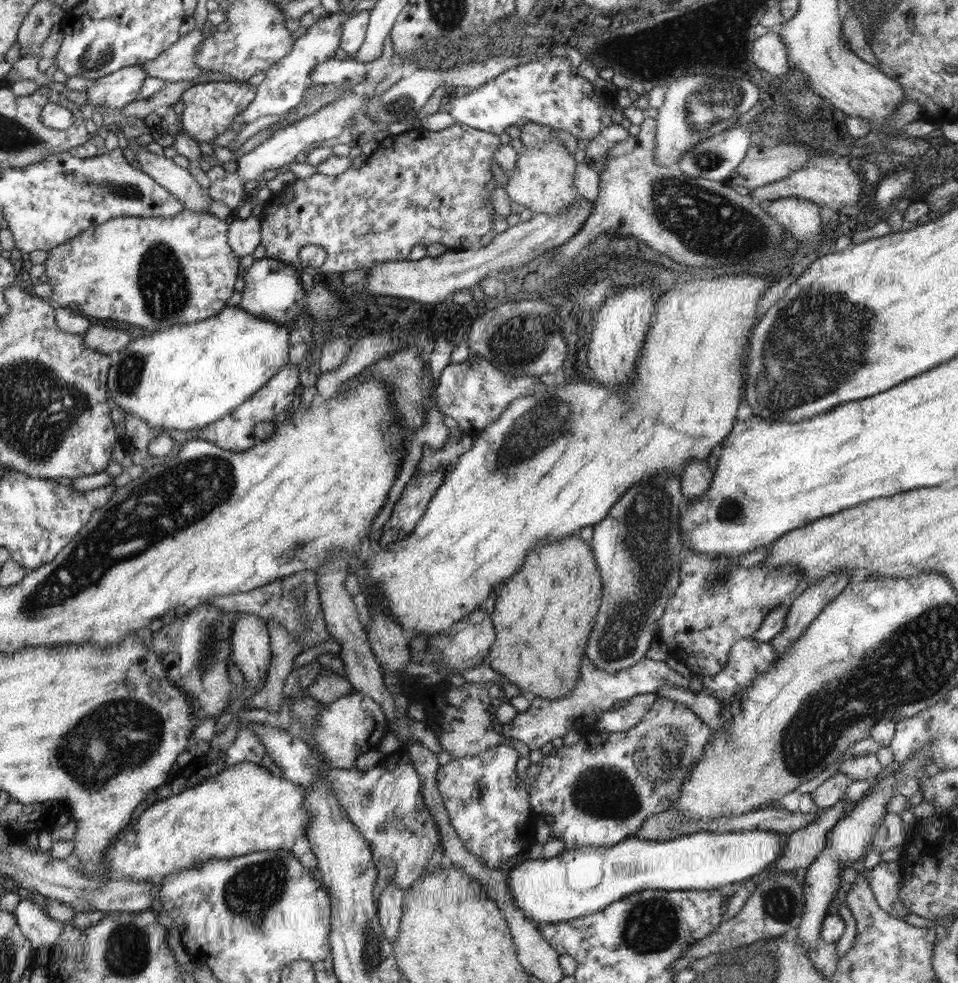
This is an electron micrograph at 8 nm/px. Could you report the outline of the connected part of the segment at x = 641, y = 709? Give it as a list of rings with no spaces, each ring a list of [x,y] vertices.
[[[657,694],[638,695],[628,699],[628,703],[619,709],[612,708],[603,712],[595,722],[599,731],[624,732],[634,728],[650,710]]]

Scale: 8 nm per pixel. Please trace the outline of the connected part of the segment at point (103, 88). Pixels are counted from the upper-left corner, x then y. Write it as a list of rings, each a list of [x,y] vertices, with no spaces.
[[[142,65],[129,66],[97,79],[92,88],[84,92],[93,108],[104,104],[121,109],[140,98],[140,91],[146,77],[145,68]]]

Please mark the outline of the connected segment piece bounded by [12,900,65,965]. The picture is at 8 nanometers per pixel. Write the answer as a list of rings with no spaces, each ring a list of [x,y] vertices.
[[[21,900],[12,912],[21,925],[23,935],[31,942],[37,965],[43,965],[45,956],[63,933],[63,922],[56,922],[31,900]]]

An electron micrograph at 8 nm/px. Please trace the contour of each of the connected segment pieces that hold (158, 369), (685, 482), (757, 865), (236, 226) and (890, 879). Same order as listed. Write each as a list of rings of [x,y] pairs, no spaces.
[[[228,307],[216,317],[186,325],[174,325],[132,340],[124,350],[111,355],[107,391],[116,406],[126,413],[136,415],[152,428],[202,429],[223,421],[262,389],[286,365],[291,346],[287,326],[262,319],[239,307]]]
[[[690,459],[685,462],[681,470],[681,487],[686,504],[694,499],[699,499],[701,494],[707,492],[713,477],[708,462],[700,459]]]
[[[762,830],[754,831],[740,831],[736,833],[724,833],[718,834],[715,831],[701,831],[698,833],[693,833],[690,835],[681,835],[680,837],[675,837],[674,839],[657,842],[652,840],[643,840],[638,838],[630,838],[615,844],[610,847],[580,847],[579,849],[567,849],[562,854],[556,855],[554,858],[530,858],[522,860],[518,865],[514,865],[509,869],[507,882],[510,886],[510,891],[512,891],[512,897],[514,898],[514,903],[516,907],[520,907],[526,918],[529,918],[535,925],[539,926],[541,924],[546,924],[551,922],[552,924],[558,922],[571,921],[575,918],[580,918],[584,915],[594,914],[596,911],[600,911],[612,903],[620,901],[629,895],[634,895],[640,893],[644,890],[712,890],[712,888],[720,888],[720,886],[726,886],[726,884],[734,884],[734,882],[742,882],[742,880],[748,880],[756,874],[762,874],[764,870],[768,871],[773,860],[776,860],[783,852],[784,841],[782,841],[782,836],[786,834],[767,832]]]
[[[259,217],[238,218],[229,224],[228,244],[236,256],[253,254],[261,243],[261,222]]]
[[[881,861],[873,868],[863,869],[862,873],[873,891],[878,906],[894,918],[904,920],[911,912],[898,898],[901,869],[899,861]]]

